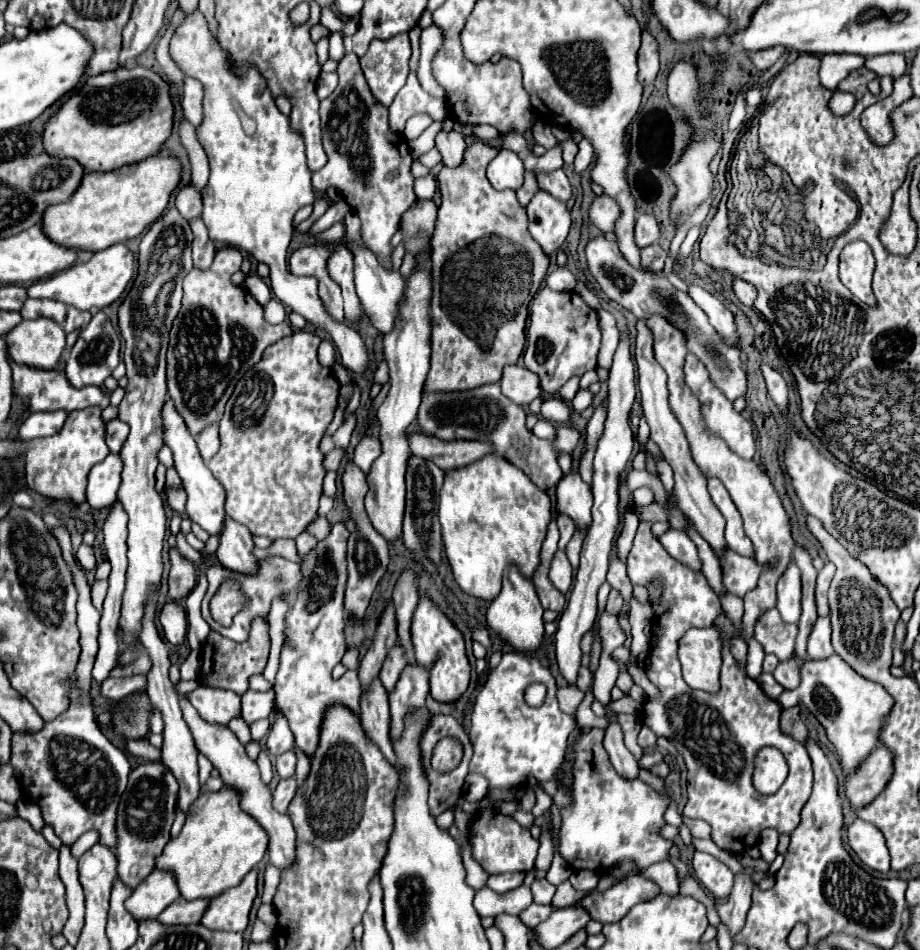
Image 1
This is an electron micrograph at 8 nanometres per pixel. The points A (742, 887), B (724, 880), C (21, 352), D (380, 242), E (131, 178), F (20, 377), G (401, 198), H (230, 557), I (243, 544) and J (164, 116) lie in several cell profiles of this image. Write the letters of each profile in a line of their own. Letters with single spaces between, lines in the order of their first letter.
A
B
C
D G
E
F
H I
J

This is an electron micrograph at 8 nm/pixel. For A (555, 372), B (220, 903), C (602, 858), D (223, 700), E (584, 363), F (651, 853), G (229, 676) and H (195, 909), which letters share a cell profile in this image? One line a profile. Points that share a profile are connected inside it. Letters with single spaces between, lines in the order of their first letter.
A E
B
C F
D
G
H

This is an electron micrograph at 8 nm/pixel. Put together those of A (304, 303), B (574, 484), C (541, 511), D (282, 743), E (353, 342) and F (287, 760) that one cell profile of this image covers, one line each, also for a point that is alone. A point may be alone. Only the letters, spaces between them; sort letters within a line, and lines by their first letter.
A E
B
C
D
F

